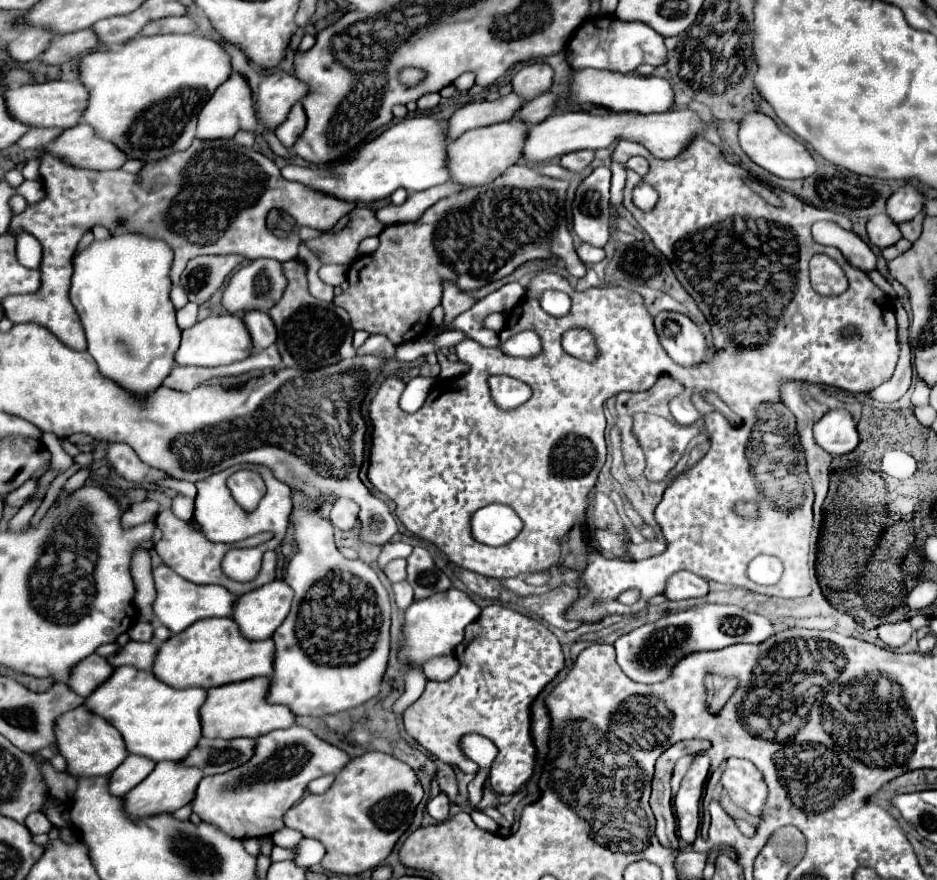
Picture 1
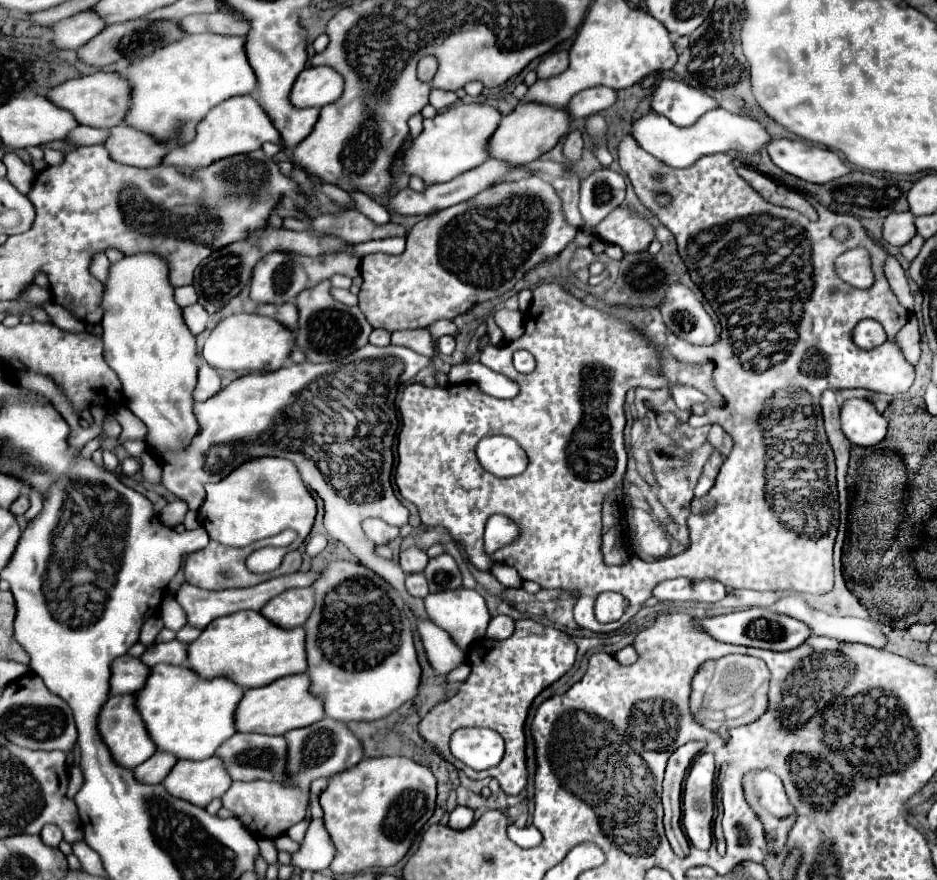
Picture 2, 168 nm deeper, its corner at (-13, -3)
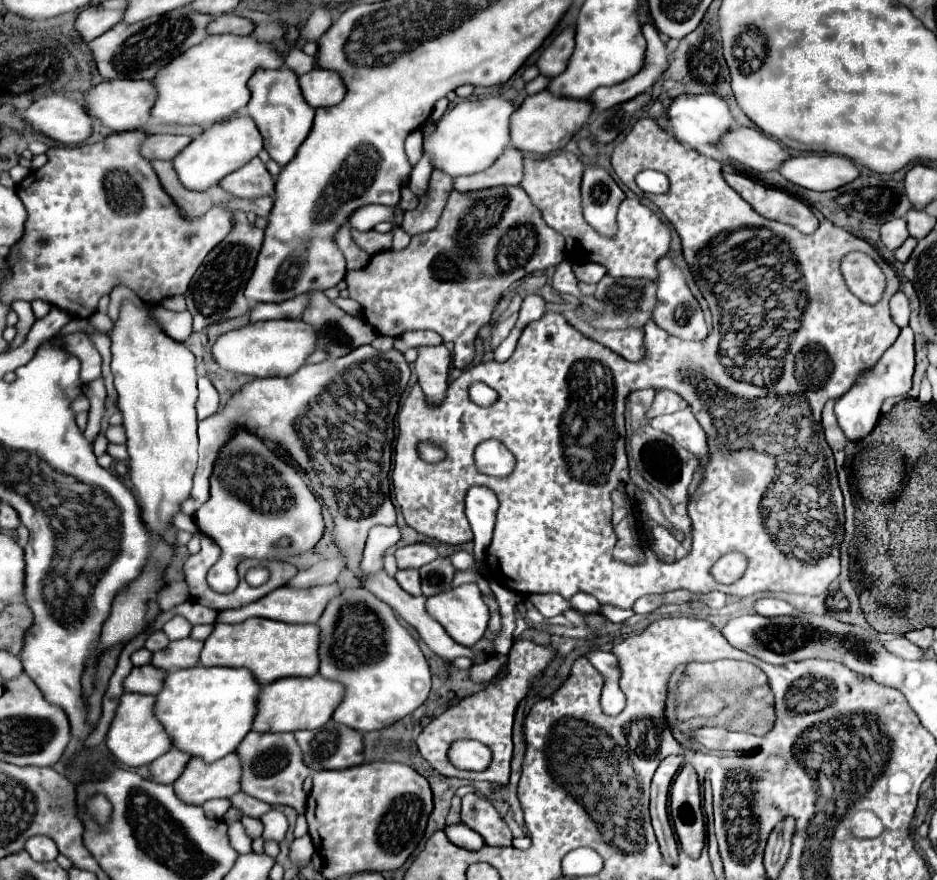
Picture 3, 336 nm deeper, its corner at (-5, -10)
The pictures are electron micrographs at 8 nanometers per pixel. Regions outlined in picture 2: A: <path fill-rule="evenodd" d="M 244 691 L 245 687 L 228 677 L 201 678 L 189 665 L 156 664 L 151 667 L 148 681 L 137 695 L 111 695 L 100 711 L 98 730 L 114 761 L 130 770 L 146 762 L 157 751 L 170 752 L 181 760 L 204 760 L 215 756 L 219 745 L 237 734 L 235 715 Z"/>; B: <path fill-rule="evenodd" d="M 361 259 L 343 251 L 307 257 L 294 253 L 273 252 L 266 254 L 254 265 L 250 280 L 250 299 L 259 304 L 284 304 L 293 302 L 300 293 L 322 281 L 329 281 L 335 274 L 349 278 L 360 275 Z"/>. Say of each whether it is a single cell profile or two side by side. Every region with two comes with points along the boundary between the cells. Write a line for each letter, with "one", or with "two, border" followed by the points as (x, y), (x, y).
A: two, border (137, 695), (136, 707), (140, 712), (149, 737), (158, 750)
B: one

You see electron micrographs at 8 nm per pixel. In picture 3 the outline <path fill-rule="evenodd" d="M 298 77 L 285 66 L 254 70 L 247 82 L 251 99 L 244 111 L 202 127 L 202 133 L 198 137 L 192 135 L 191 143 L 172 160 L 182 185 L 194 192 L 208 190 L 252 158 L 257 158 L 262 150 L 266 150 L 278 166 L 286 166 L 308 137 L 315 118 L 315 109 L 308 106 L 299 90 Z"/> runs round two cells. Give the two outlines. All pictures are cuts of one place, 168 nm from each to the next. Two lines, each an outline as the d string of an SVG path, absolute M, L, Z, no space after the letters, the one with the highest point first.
M285 66L278 69L259 68L254 70L247 82L251 99L243 112L252 117L260 130L263 150L282 167L296 155L300 145L308 137L315 118L315 109L308 106L299 90L298 77L295 71Z
M244 112L231 118L202 127L198 137L192 135L192 141L172 160L174 170L182 185L191 191L205 191L217 186L226 175L243 167L245 163L257 158L263 150L263 137L252 117Z

